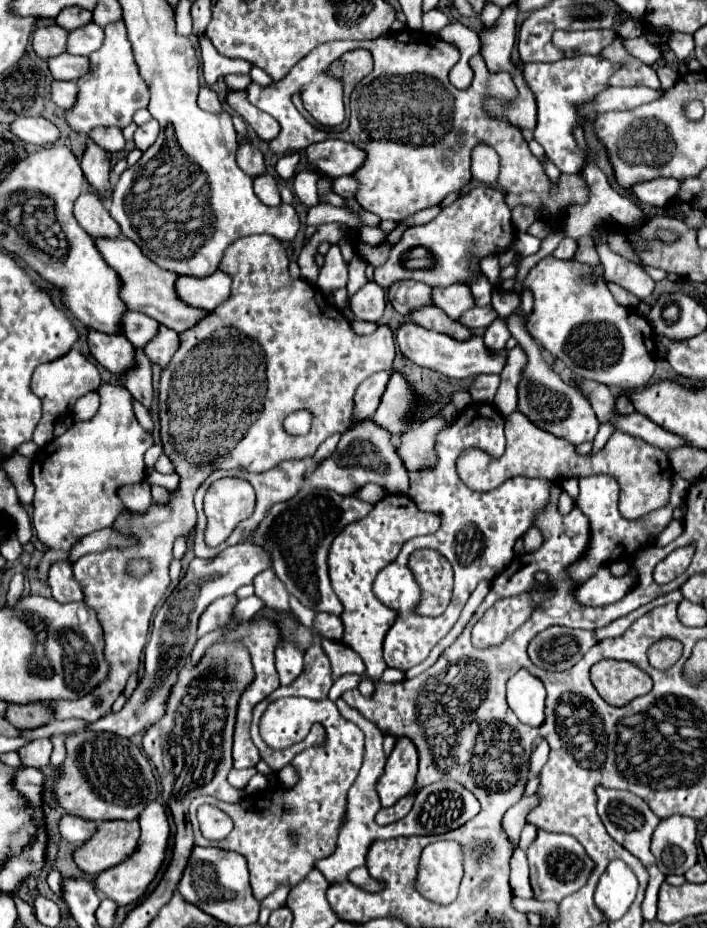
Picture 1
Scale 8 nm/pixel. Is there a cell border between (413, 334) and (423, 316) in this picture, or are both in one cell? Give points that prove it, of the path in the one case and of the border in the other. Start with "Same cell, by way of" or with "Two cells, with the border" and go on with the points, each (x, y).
Two cells, with the border (407, 321), (421, 325), (427, 330), (451, 335), (454, 339), (459, 339), (460, 341), (469, 339), (475, 332)

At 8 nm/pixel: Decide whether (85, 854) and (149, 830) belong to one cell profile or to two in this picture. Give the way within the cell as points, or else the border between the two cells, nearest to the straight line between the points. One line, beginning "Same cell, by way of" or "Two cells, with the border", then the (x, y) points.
Two cells, with the border (124, 861), (124, 859), (133, 855), (139, 843), (140, 826), (137, 820)

